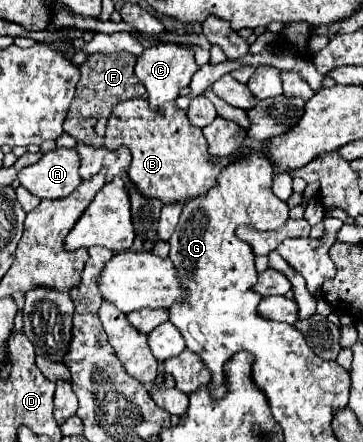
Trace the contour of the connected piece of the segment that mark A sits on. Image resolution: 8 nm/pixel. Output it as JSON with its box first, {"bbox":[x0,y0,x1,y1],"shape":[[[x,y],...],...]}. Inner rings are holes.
{"bbox":[18,149,80,199],"shape":[[[54,149],[18,173],[18,181],[38,199],[68,197],[80,183],[80,159],[76,149]]]}

